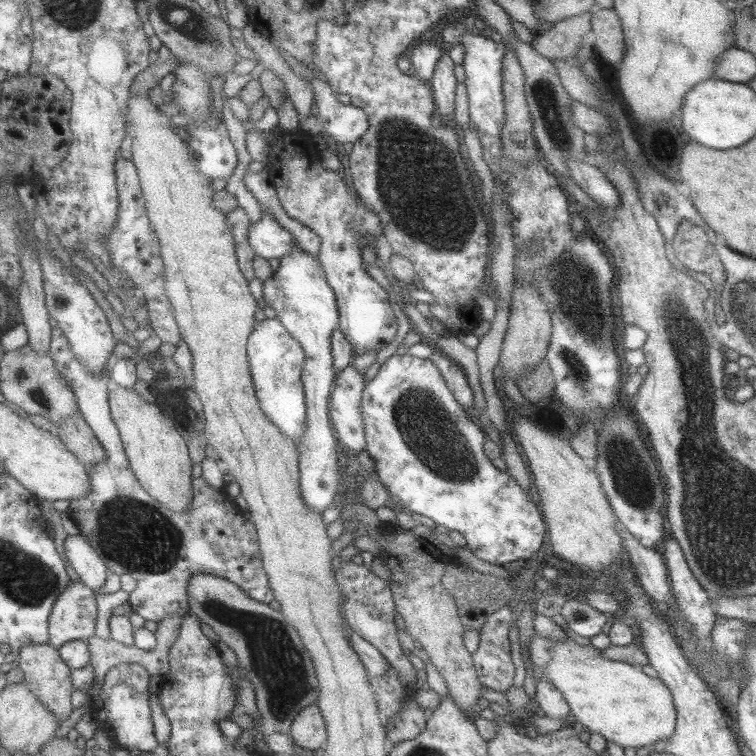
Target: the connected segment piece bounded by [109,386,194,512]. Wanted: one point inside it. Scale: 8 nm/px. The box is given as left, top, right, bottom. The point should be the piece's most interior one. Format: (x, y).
(158, 454)

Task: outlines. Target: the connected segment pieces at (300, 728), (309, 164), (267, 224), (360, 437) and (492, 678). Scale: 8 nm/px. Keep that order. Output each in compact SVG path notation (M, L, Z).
M317 704L307 706L296 716L290 728L290 736L302 749L316 752L327 744L324 718Z
M279 126L272 128L272 132L274 137L268 143L270 159L267 167L271 183L290 219L310 228L321 239L317 257L328 285L335 293L340 313L338 330L350 341L354 355L379 352L394 342L398 332L398 320L388 292L368 275L362 264L362 248L373 246L378 236L384 236L380 218L352 194L342 170L324 169L320 154L304 156L294 152L293 144L308 144L304 136L296 136L294 131Z
M263 212L262 218L250 225L248 239L254 253L267 259L281 259L292 254L297 243L294 236L270 212Z
M355 364L341 370L331 391L329 406L339 444L356 454L364 451L366 446L361 407L365 383L364 375L357 371Z
M503 606L490 614L480 630L479 647L472 653L480 685L502 693L514 683L514 663L508 639L514 614L513 606Z

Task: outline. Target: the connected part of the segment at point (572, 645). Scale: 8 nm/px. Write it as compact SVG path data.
M537 632L528 646L528 654L534 678L543 676L553 688L556 688L556 691L562 693L562 697L571 708L572 723L578 728L600 734L607 742L616 743L624 749L651 747L654 742L666 740L674 735L677 713L672 693L659 678L646 675L642 668L605 657L603 651L592 644L582 646L571 637L567 637L564 641L548 639Z

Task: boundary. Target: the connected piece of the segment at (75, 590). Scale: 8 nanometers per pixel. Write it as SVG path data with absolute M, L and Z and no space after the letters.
M81 580L70 581L49 616L49 642L60 648L70 640L87 640L96 632L97 593Z

